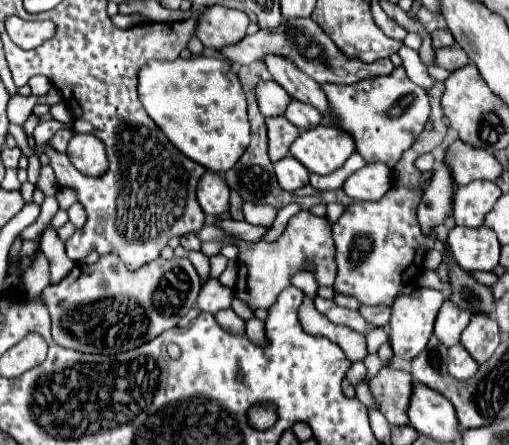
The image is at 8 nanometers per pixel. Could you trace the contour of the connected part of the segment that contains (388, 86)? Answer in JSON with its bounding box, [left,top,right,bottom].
[324,67,428,167]

